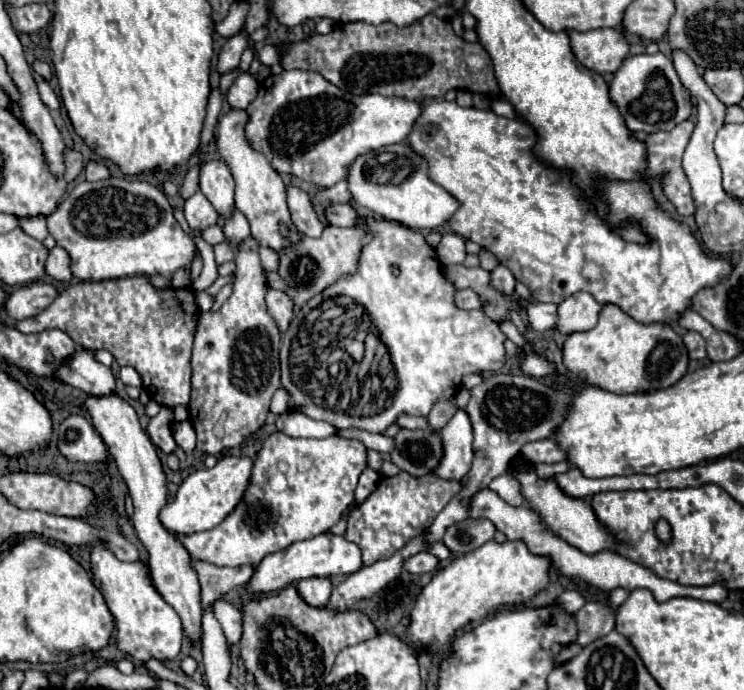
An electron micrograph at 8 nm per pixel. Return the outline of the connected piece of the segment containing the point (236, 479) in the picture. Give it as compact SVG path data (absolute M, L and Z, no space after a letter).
M222 456L218 464L210 470L192 472L182 484L174 498L160 512L160 522L174 534L194 534L200 530L212 530L218 526L242 500L250 478L254 460L248 456Z

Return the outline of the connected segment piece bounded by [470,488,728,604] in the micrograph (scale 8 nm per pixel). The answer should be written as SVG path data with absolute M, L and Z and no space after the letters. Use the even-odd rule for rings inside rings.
M482 488L480 492L476 492L472 498L470 498L470 518L488 518L494 522L494 526L498 530L502 530L506 534L508 540L514 540L514 538L520 538L522 542L528 544L530 552L532 554L546 554L550 556L552 560L552 566L564 574L564 576L570 576L570 578L580 578L580 580L586 580L588 584L592 586L598 586L602 590L614 590L614 588L626 588L626 590L634 590L634 588L648 588L652 590L652 594L656 596L658 602L664 602L664 600L670 600L670 598L676 598L676 596L688 596L688 598L696 598L696 600L706 600L706 602L722 602L726 600L726 588L720 586L720 584L712 584L712 586L682 586L678 582L670 582L670 580L664 580L660 576L656 576L652 570L620 556L618 552L598 552L594 556L588 556L584 552L580 552L578 548L570 546L568 542L564 542L560 536L556 536L554 532L550 532L548 528L544 528L540 524L540 518L538 514L532 510L532 508L526 508L526 506L520 506L520 508L514 508L510 506L508 502L504 502L496 492L492 492L490 488Z

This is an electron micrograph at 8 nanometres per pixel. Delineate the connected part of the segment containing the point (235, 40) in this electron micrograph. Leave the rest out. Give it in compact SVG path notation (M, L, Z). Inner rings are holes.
M236 34L236 36L228 38L220 50L220 56L218 56L218 64L216 64L218 72L224 74L224 72L236 68L240 64L240 56L242 56L244 48L248 48L246 34Z

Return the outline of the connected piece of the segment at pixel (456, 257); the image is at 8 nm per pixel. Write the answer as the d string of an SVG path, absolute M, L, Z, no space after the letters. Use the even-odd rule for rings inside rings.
M448 232L442 236L436 252L438 252L438 258L444 266L450 266L450 264L462 264L464 258L466 258L466 250L464 250L464 244L466 240L454 232Z

